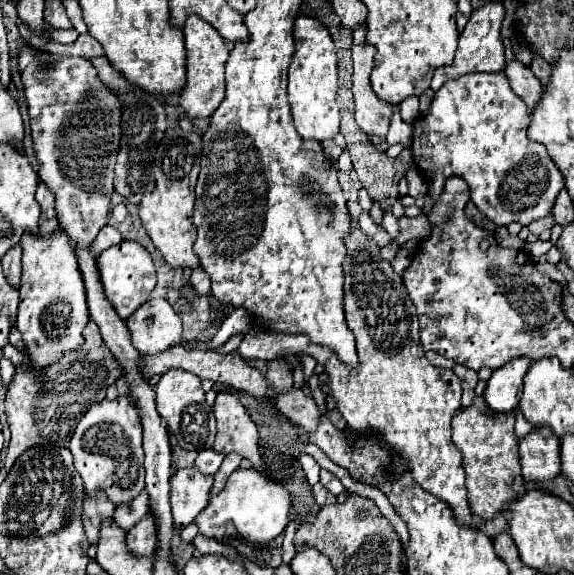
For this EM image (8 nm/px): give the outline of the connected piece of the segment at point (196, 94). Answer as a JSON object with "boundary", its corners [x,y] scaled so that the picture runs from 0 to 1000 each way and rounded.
{"boundary":[[[329,28],[319,59],[326,83],[326,143],[312,160],[312,184],[322,191],[329,209],[364,205],[392,170],[392,108],[399,83],[378,52],[347,28]]]}

